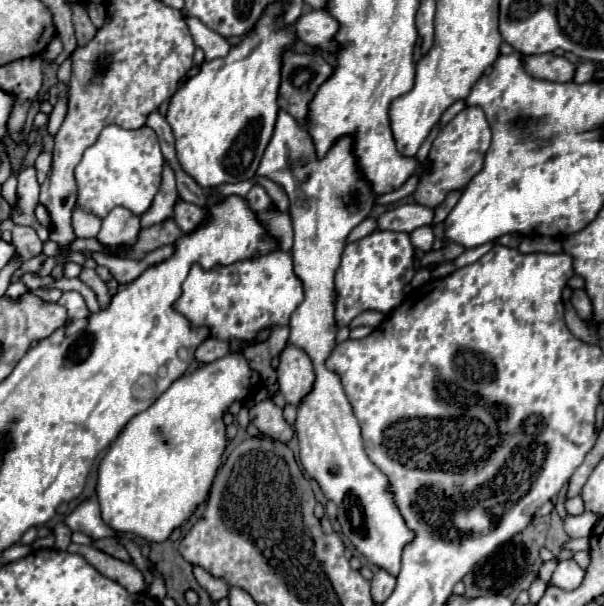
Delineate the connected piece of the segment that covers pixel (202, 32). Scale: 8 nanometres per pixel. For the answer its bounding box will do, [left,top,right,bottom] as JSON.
[186,18,230,60]

